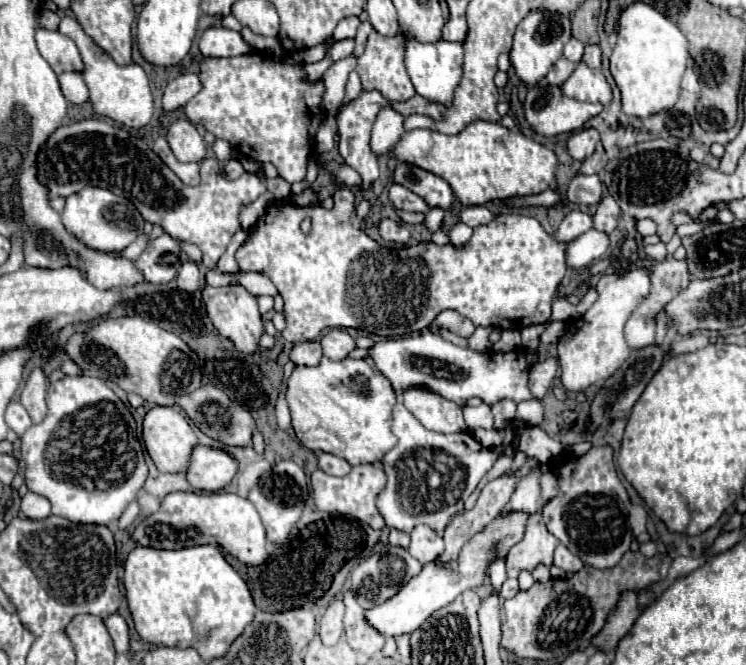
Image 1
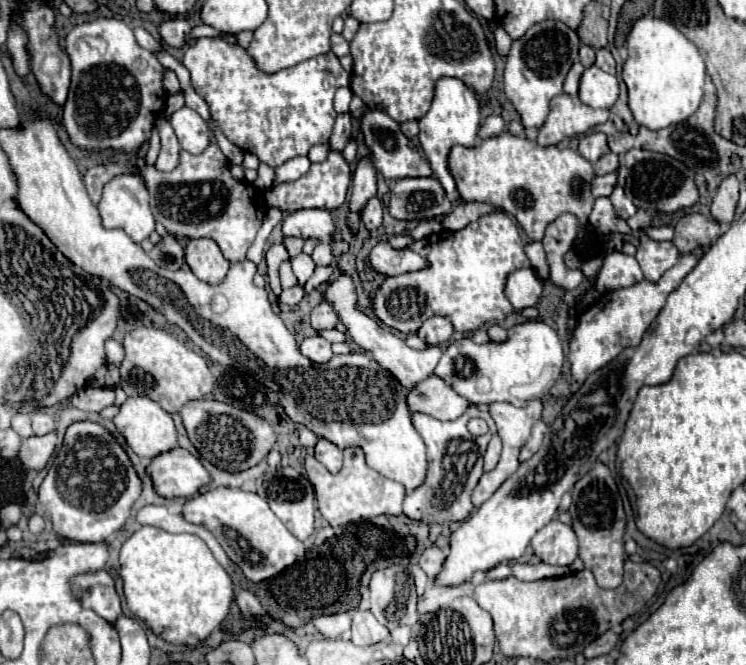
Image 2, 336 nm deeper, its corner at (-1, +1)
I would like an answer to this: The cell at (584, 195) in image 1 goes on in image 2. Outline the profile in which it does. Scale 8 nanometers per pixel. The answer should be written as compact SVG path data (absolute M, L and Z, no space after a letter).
M616 173L600 175L600 177L596 177L596 179L592 181L592 193L594 193L596 197L600 197L600 195L610 195L612 189L614 189L614 185L616 185Z

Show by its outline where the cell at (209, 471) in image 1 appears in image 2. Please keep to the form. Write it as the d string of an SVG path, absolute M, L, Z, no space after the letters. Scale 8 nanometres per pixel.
M182 447L156 455L146 467L146 473L152 477L156 493L166 499L190 497L210 483L210 475L200 459Z

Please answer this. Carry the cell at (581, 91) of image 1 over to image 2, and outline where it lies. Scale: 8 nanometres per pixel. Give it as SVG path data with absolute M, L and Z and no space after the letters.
M592 65L582 75L578 95L582 103L594 109L610 109L618 99L618 79Z

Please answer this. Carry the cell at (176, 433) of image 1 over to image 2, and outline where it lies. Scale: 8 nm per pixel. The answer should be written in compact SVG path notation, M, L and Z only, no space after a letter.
M128 397L120 405L112 423L116 425L118 433L126 439L128 447L140 457L156 457L156 455L160 455L164 451L170 451L178 445L172 415L166 413L156 401L152 401L148 397Z

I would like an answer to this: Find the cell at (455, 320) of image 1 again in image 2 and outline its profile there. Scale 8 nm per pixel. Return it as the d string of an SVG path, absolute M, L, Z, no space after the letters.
M434 315L428 321L422 323L422 327L418 329L418 337L424 339L428 345L442 345L446 343L454 333L454 327L448 319Z

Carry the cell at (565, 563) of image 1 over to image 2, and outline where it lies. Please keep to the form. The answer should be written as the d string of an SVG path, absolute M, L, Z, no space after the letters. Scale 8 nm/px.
M558 519L544 525L530 541L534 555L548 565L572 565L578 557L578 539L572 527Z

